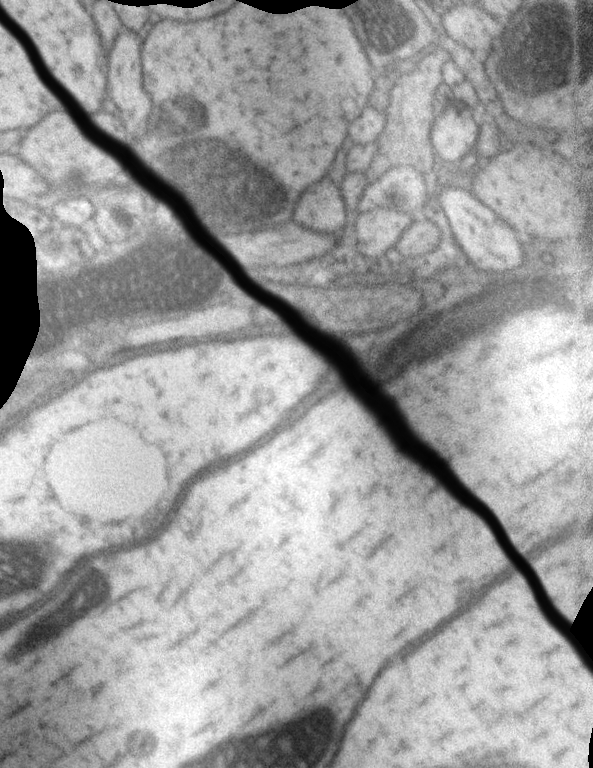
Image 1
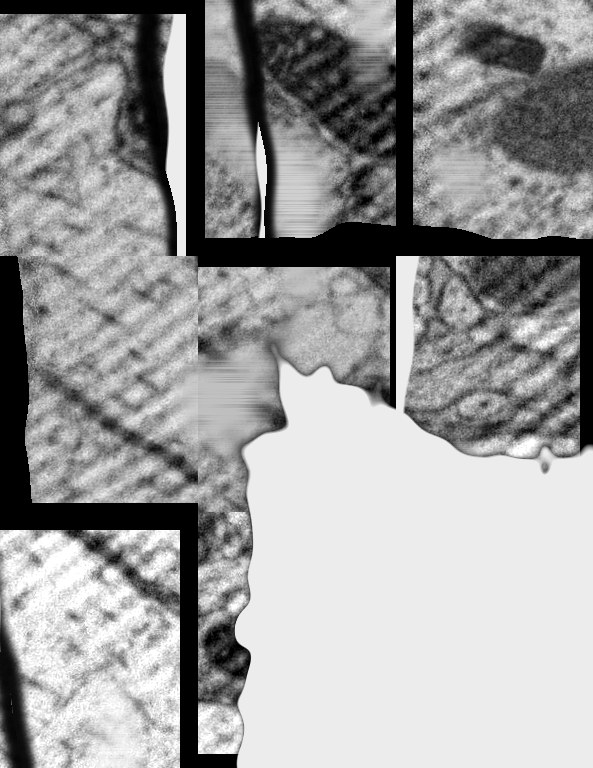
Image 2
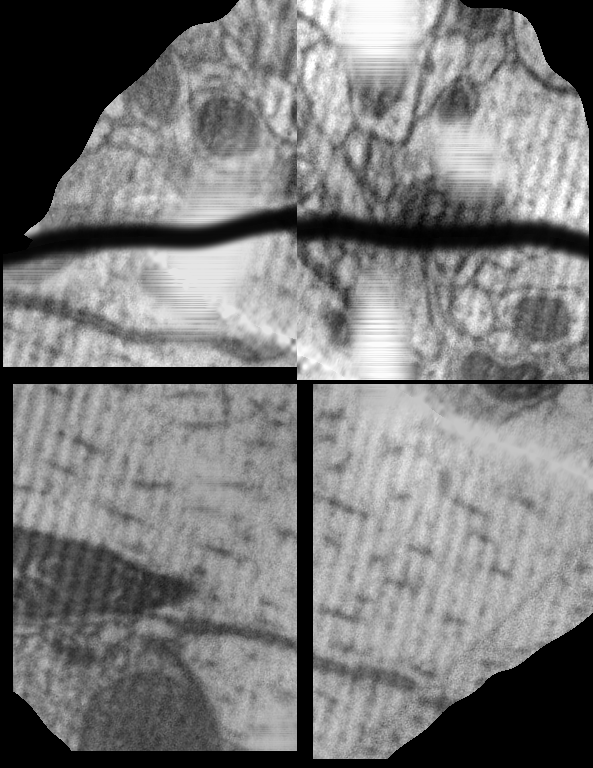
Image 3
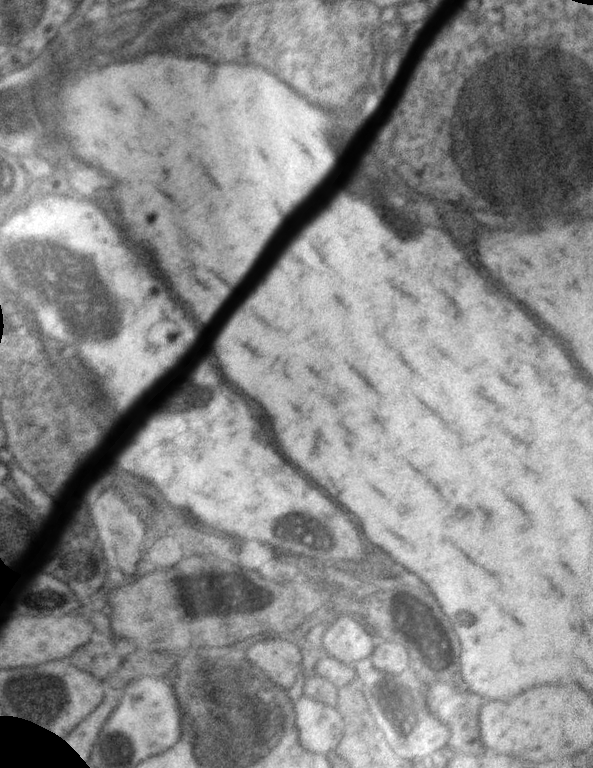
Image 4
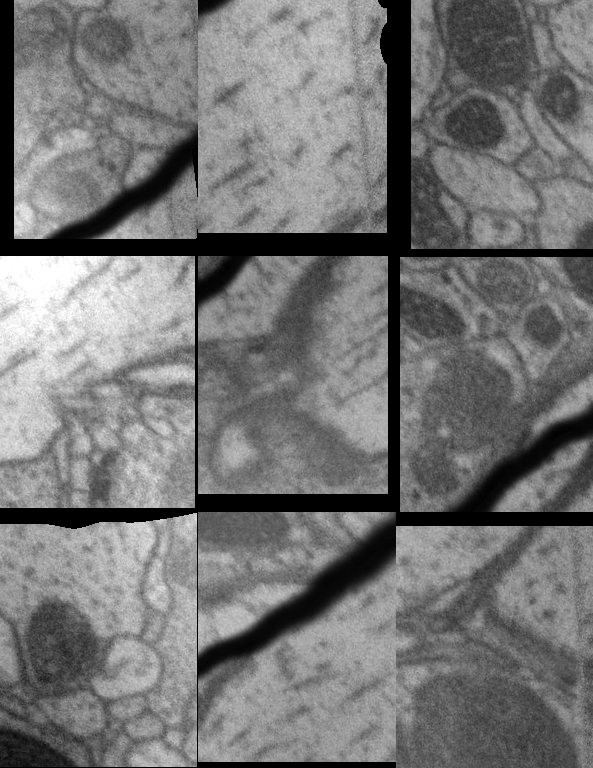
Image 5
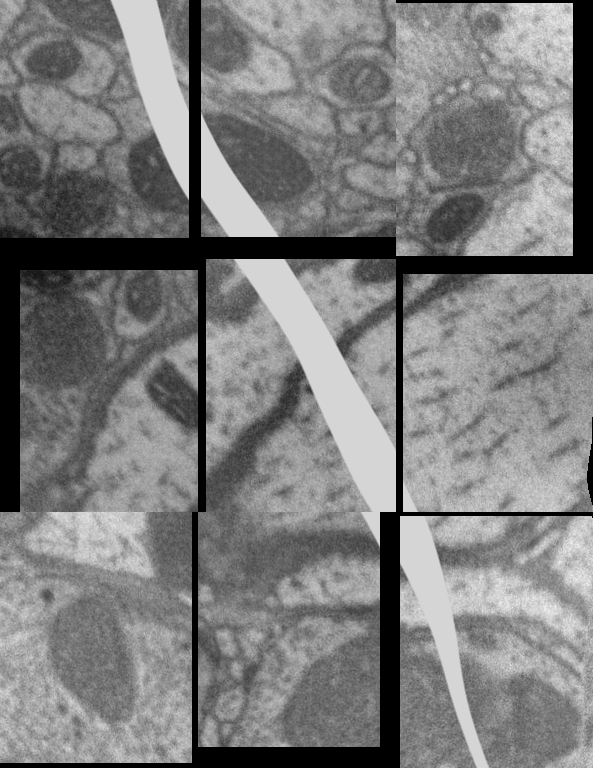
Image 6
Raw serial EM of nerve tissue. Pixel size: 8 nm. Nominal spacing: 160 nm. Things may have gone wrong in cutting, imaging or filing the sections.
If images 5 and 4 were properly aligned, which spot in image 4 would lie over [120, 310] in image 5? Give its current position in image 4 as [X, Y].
[353, 269]

